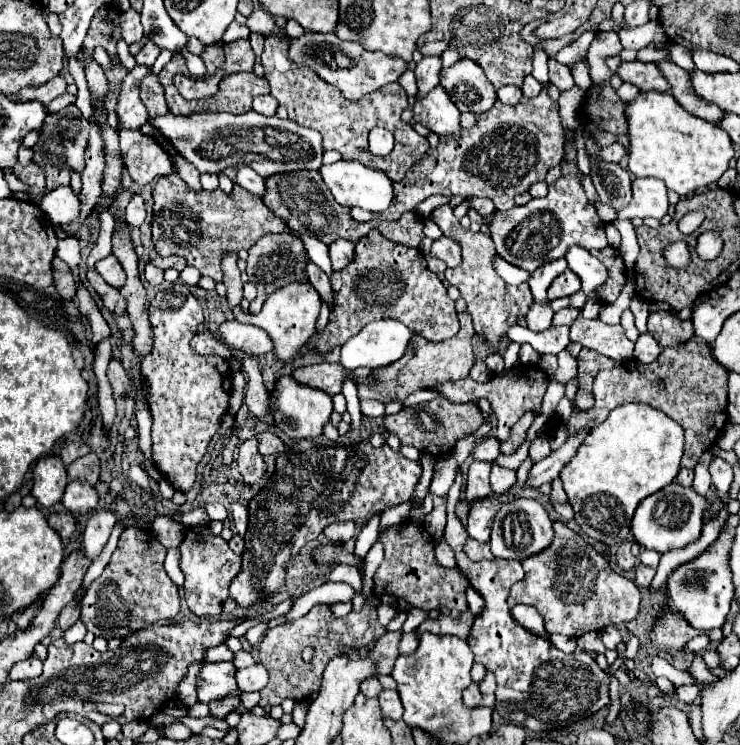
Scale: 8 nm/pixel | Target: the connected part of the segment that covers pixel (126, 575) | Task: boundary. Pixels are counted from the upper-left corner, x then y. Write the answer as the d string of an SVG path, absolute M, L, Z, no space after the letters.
M126 528L118 540L118 548L114 550L108 566L104 568L102 576L96 578L90 588L84 594L82 600L82 620L90 632L96 636L104 636L106 640L110 638L126 638L132 632L138 632L142 628L148 628L150 624L158 620L170 620L178 614L180 610L180 596L178 596L178 586L168 578L164 570L164 556L166 548L158 542L156 536L128 536L136 534L134 528Z

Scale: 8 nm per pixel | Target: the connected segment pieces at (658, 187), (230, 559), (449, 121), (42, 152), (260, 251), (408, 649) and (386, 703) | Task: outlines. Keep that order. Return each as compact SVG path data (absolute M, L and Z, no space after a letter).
M634 178L632 202L618 214L620 218L658 218L668 214L668 192L658 178Z
M192 526L186 532L186 538L180 544L180 568L186 576L184 596L188 608L202 620L210 620L210 616L222 614L222 604L228 600L230 580L240 572L242 558L234 554L220 536L214 536L208 526Z
M436 86L428 96L416 96L414 104L414 120L428 126L438 136L454 136L460 138L460 110L450 100L442 86Z
M68 106L60 112L52 112L46 116L44 126L40 130L40 136L38 136L38 142L32 148L34 150L32 162L36 166L40 166L40 170L44 170L48 192L56 190L56 186L68 186L70 184L74 164L78 164L78 174L82 174L84 152L86 152L86 144L88 144L88 130L90 130L90 124L76 106Z
M280 232L280 234L266 234L264 238L260 238L250 250L248 250L248 280L256 286L258 296L250 302L250 314L258 314L264 300L276 292L278 288L292 284L292 282L308 282L306 274L304 274L304 266L308 264L308 254L304 254L304 242L300 242L300 238L296 238L296 234L292 232Z
M416 632L402 634L402 640L400 640L400 654L412 654L416 648L418 648L418 638L416 638Z
M382 690L378 700L380 700L380 708L382 708L384 716L388 716L392 720L402 718L402 702L398 696L398 690Z

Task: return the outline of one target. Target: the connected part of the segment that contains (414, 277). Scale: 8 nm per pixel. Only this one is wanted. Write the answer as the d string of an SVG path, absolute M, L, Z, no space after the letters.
M370 230L368 236L356 244L354 262L330 276L334 290L334 310L330 322L322 334L314 334L308 346L330 352L334 346L344 344L356 336L368 322L380 318L394 318L404 322L410 330L420 332L432 342L442 342L456 336L458 316L454 302L446 294L442 280L428 270L424 256L416 248L394 244L378 230Z

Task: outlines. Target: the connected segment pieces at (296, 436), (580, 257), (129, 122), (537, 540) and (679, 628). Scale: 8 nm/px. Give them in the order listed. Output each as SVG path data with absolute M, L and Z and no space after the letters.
M282 376L276 382L276 390L272 390L272 404L278 428L292 440L312 440L322 436L324 426L330 422L330 414L334 412L332 396L310 386L300 386L292 376Z
M572 246L566 254L566 260L568 260L568 268L578 274L578 278L582 282L582 292L588 296L582 316L590 320L590 316L600 312L600 302L596 298L596 290L600 290L600 286L608 280L608 270L596 256L592 256L588 250L584 250L580 246Z
M136 66L124 76L122 92L118 98L118 118L122 122L122 128L136 130L148 120L148 112L144 110L144 104L140 102L140 78L146 78L152 74L150 66Z
M516 498L514 502L508 502L508 506L502 506L502 510L496 514L496 518L492 522L490 546L492 546L492 554L496 558L524 560L532 554L538 554L546 546L550 546L552 538L554 538L552 520L548 516L548 512L544 510L544 506L532 498Z
M666 610L664 616L658 618L654 630L650 632L650 640L662 650L680 650L696 634L708 634L712 642L720 642L724 638L722 630L710 630L710 632L696 630L680 614Z

